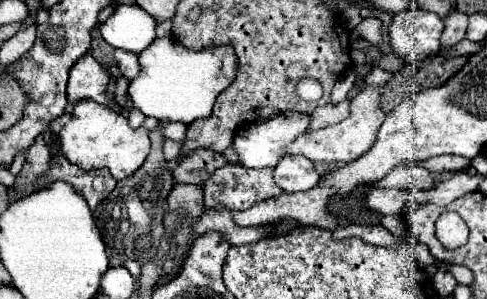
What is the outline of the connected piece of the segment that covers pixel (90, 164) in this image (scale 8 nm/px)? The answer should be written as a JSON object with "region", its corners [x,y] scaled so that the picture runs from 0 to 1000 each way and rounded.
{"region":[[[185,331],[156,344],[144,411],[119,445],[119,472],[123,512],[136,518],[140,538],[164,552],[168,565],[222,559],[234,599],[271,585],[308,512],[308,438],[296,418],[271,431],[255,385],[234,378],[222,351],[205,351]]]}

